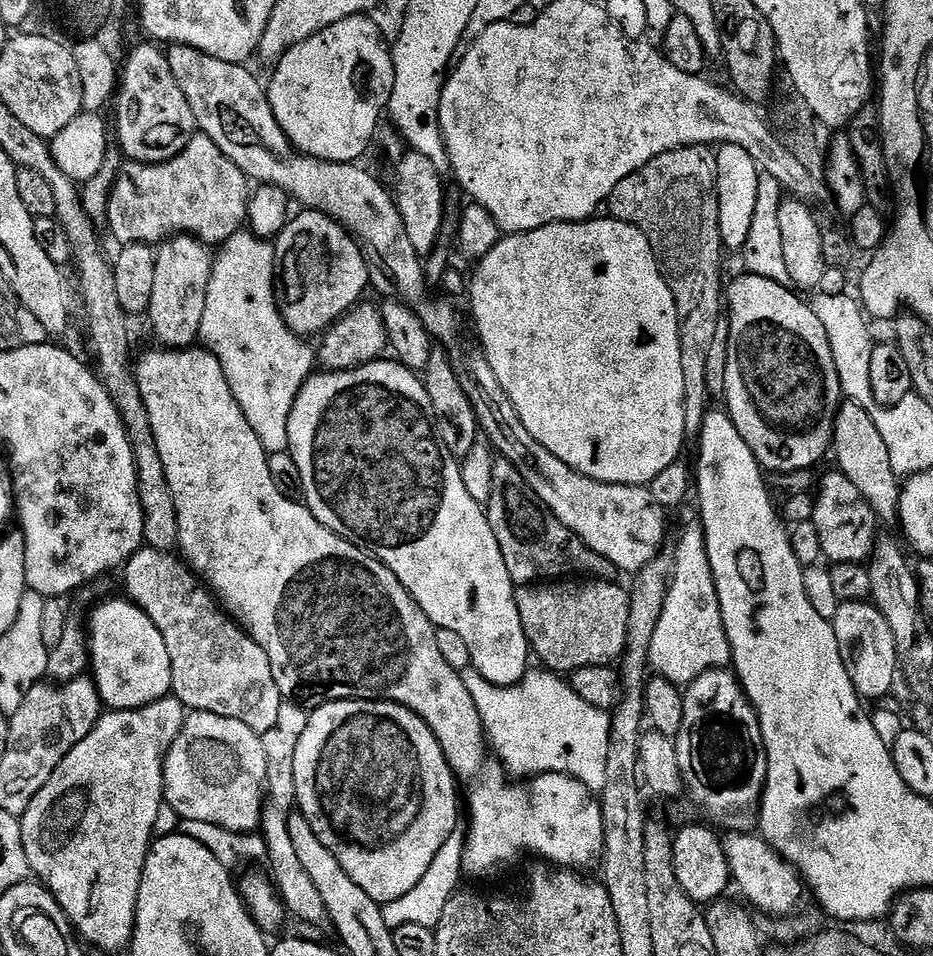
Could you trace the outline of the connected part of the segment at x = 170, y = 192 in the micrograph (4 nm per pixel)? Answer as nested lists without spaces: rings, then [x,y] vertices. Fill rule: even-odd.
[[[197,134],[177,156],[163,160],[160,164],[124,162],[110,194],[106,227],[112,231],[117,245],[150,244],[159,245],[170,236],[187,234],[204,241],[209,246],[219,246],[233,234],[245,227],[248,218],[248,197],[250,181],[244,171],[209,136]]]

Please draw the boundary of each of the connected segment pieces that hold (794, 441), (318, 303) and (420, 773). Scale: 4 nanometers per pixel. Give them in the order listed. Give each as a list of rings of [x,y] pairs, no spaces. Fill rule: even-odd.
[[[743,274],[732,285],[726,288],[726,312],[729,316],[730,336],[729,336],[729,365],[726,366],[726,384],[723,392],[723,399],[728,399],[726,411],[728,417],[734,422],[738,434],[750,446],[750,450],[756,455],[756,460],[760,467],[769,473],[778,472],[777,474],[787,474],[789,472],[806,471],[815,469],[815,464],[829,455],[833,447],[835,438],[836,416],[839,414],[844,390],[840,385],[838,378],[838,367],[835,366],[834,351],[830,348],[830,340],[826,336],[826,327],[822,326],[818,315],[812,309],[811,303],[807,299],[799,300],[795,296],[791,287],[779,284],[770,278],[762,278],[751,274]]]
[[[301,211],[301,216],[293,215],[285,224],[280,235],[275,237],[276,267],[278,269],[278,303],[286,326],[297,336],[319,337],[328,331],[346,312],[361,303],[364,291],[369,291],[368,263],[364,261],[361,245],[351,232],[326,212]]]
[[[332,700],[328,704],[322,704],[311,709],[306,730],[298,741],[297,754],[294,756],[294,782],[297,790],[297,803],[301,811],[312,821],[317,829],[332,827],[324,836],[324,844],[342,862],[342,866],[352,875],[353,884],[359,886],[361,892],[371,896],[377,904],[383,906],[391,900],[396,900],[402,894],[414,890],[418,882],[422,882],[422,874],[430,870],[430,862],[442,850],[442,842],[450,838],[452,832],[457,831],[456,819],[462,816],[462,800],[456,797],[458,784],[450,784],[450,774],[453,772],[448,765],[448,760],[442,760],[443,750],[438,750],[439,742],[434,742],[436,735],[431,730],[426,730],[418,718],[412,718],[412,712],[401,704],[393,708],[388,706],[362,706],[362,700]],[[362,710],[370,710],[370,720],[374,724],[362,724]]]

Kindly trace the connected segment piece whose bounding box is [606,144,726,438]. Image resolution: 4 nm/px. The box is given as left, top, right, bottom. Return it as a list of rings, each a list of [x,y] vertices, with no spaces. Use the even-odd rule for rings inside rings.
[[[691,144],[685,148],[675,148],[666,154],[658,154],[658,158],[654,158],[650,162],[646,162],[646,166],[642,166],[634,174],[630,174],[626,178],[622,178],[622,182],[618,182],[618,186],[614,186],[612,195],[606,201],[606,208],[609,208],[611,215],[617,220],[625,220],[633,223],[636,227],[642,229],[648,236],[652,249],[656,251],[656,255],[664,269],[664,274],[668,278],[668,285],[672,287],[672,293],[676,299],[678,306],[678,314],[680,315],[680,337],[682,338],[682,382],[686,382],[686,394],[684,395],[684,417],[686,418],[685,433],[689,437],[699,437],[701,430],[704,428],[704,416],[710,411],[710,395],[706,386],[706,358],[709,357],[710,346],[713,345],[714,334],[717,333],[719,318],[722,315],[722,284],[720,288],[720,263],[724,260],[726,249],[724,239],[722,238],[722,230],[720,229],[720,199],[718,198],[718,162],[716,161],[716,153],[709,145]]]

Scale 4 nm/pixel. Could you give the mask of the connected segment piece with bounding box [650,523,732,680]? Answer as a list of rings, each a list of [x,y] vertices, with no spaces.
[[[699,523],[686,525],[680,538],[680,546],[674,555],[668,597],[662,618],[658,620],[658,630],[654,630],[650,660],[688,660],[688,676],[693,676],[695,680],[706,670],[732,664],[732,646],[720,609],[707,538]]]

